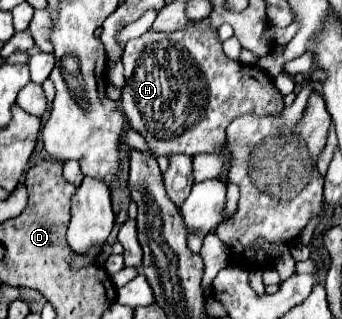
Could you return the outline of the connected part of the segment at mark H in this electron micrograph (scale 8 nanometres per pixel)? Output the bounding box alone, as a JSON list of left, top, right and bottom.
[119,19,283,157]

